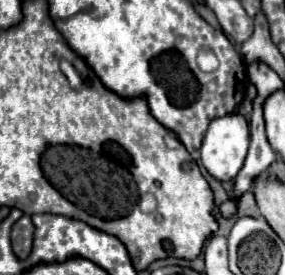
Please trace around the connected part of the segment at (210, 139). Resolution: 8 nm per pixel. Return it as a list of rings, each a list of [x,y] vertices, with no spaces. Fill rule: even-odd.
[[[243,115],[215,119],[201,145],[201,161],[217,181],[231,181],[243,167],[249,149],[249,123]]]

